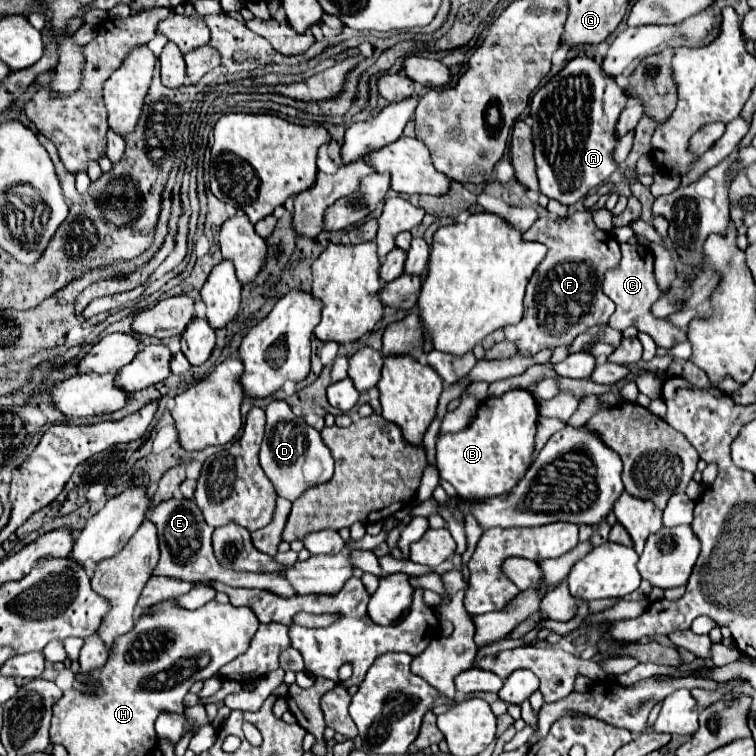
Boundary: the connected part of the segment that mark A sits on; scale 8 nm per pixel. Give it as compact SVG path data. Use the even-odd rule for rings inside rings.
M580 53L566 63L566 67L556 73L542 89L538 89L530 99L530 119L532 119L532 141L534 141L534 159L536 175L540 181L540 193L548 199L556 199L564 205L574 205L580 201L592 187L604 183L620 165L614 161L616 147L616 123L632 97L626 93L616 77L610 77L602 71L602 63L594 57Z

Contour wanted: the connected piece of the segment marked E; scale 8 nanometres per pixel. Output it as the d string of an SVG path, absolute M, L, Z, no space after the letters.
M168 499L158 503L148 517L158 527L158 541L160 541L160 561L154 569L154 575L168 575L168 577L182 577L190 581L220 581L230 587L254 587L254 589L270 589L278 597L292 597L294 589L284 577L270 575L270 573L236 573L232 569L222 569L212 553L212 527L206 525L202 511L192 499Z

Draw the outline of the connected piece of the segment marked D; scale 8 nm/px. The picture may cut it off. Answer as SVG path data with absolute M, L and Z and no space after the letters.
M274 399L266 407L266 435L260 449L260 465L272 481L276 495L294 501L314 483L330 481L334 473L334 459L320 431L310 427L304 417L294 415L292 407L284 399Z

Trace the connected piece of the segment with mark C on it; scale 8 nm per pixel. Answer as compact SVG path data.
M622 243L622 261L620 261L618 269L606 273L606 281L602 283L602 289L606 291L606 295L616 303L616 311L612 313L608 325L618 331L624 331L626 327L634 325L634 327L638 327L638 331L648 333L656 341L656 345L670 349L672 345L686 341L686 333L682 329L678 329L676 325L672 325L668 319L652 317L650 307L660 297L660 289L656 285L652 269L654 269L654 255L646 245Z

